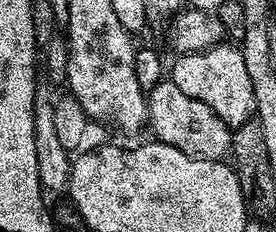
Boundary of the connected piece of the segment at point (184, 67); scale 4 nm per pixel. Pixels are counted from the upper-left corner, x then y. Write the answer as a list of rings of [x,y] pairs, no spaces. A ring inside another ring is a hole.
[[[225,41],[209,51],[177,54],[175,58],[170,63],[170,81],[178,85],[178,89],[182,89],[186,97],[194,97],[194,101],[210,105],[210,109],[214,109],[214,113],[222,117],[228,128],[241,127],[255,116],[254,89],[250,85],[250,76],[246,74],[246,61],[242,61],[239,46]]]

